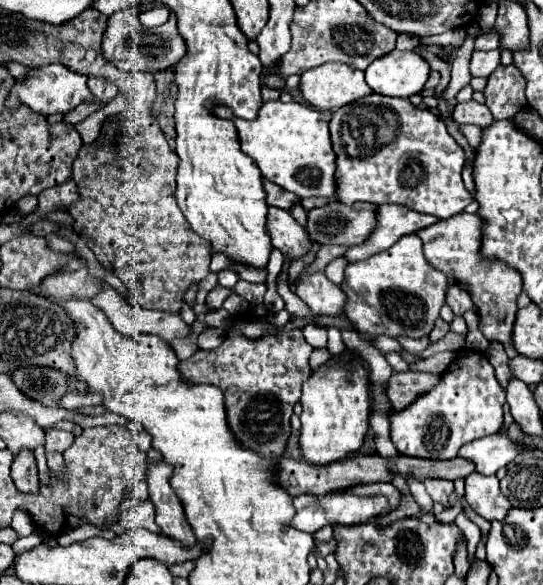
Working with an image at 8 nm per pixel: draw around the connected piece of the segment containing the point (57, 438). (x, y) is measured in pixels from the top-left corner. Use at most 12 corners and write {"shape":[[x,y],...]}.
{"shape":[[47,430],[45,450],[65,452],[75,436],[63,430]]}

